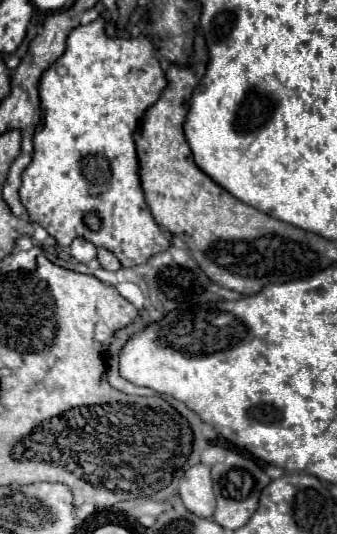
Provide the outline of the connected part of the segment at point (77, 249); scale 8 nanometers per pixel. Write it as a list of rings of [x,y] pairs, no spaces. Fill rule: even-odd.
[[[77,237],[77,239],[69,245],[69,255],[75,257],[79,263],[85,263],[85,265],[87,265],[89,261],[93,261],[93,259],[97,257],[97,249],[95,249],[95,245],[93,245],[91,241]]]

